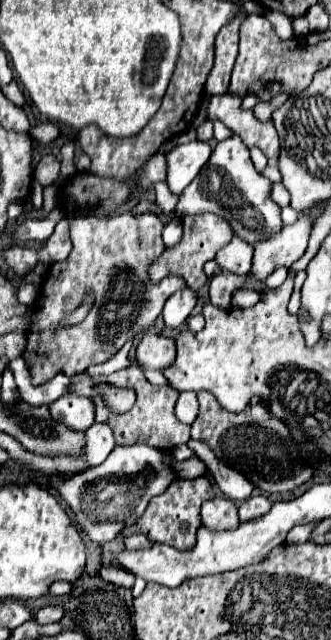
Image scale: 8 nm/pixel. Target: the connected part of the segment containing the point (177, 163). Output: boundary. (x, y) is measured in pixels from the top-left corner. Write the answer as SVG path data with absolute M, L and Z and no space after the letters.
M191 141L177 145L165 153L167 159L167 185L169 191L181 195L181 191L197 177L201 167L211 155L211 145L203 141Z

